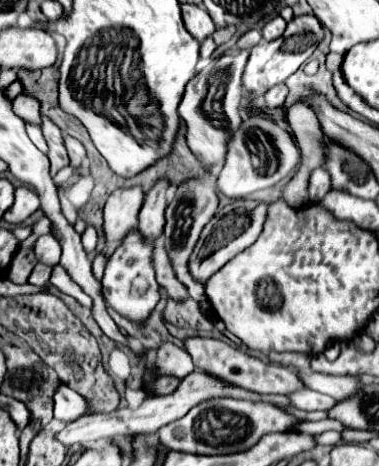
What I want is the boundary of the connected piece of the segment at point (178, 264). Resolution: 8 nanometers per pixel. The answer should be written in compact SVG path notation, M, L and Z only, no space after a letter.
M207 173L205 181L185 181L185 185L179 185L179 189L175 191L175 197L173 201L169 203L167 211L165 211L165 233L163 233L163 239L165 239L165 251L171 259L171 265L173 265L173 271L175 271L175 277L187 287L187 293L189 297L193 297L195 301L201 301L205 295L205 289L203 289L203 283L197 281L191 273L189 273L189 255L193 253L195 249L195 243L203 231L203 227L207 225L207 221L215 215L217 211L217 191L215 191L215 177Z

